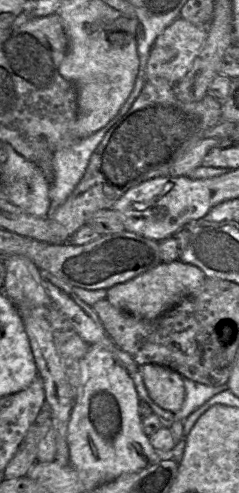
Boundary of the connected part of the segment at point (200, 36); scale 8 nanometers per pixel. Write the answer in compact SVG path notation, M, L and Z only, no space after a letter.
M179 16L155 40L145 68L146 81L153 78L164 78L171 84L177 84L191 68L205 45L206 38L206 27L194 25Z

